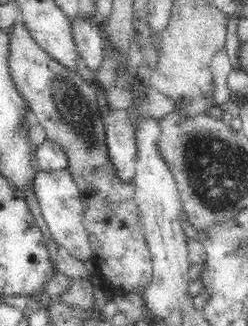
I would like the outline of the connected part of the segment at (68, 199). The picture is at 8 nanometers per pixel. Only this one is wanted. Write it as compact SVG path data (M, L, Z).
M40 168L35 171L32 184L43 217L55 241L66 248L72 257L80 261L84 262L91 258L91 243L83 226L82 198L70 169L44 170Z

